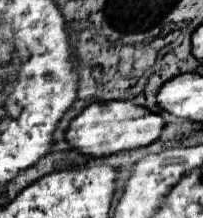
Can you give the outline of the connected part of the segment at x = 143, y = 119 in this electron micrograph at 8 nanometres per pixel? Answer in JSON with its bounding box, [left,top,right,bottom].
[66,102,164,156]

